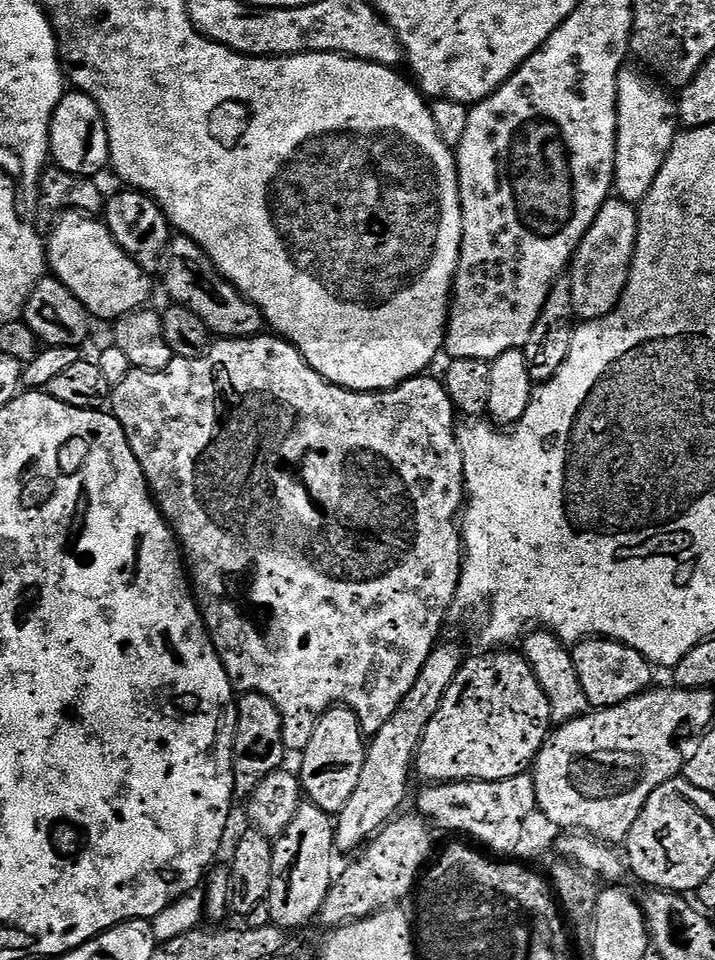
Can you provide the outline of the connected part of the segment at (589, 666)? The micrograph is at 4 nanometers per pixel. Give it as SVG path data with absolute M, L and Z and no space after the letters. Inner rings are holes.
M585 638L571 649L571 653L574 670L578 670L578 682L582 682L582 690L593 709L613 708L616 704L624 704L641 692L649 691L653 683L653 665L642 654L638 654L638 650L618 640Z

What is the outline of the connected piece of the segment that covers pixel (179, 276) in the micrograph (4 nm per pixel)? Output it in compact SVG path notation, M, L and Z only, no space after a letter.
M206 253L201 256L166 258L163 276L171 299L194 310L194 314L198 314L198 318L202 318L202 322L206 322L208 329L217 337L247 338L257 335L265 327L266 321L260 307L241 296L240 291L212 265L212 259Z

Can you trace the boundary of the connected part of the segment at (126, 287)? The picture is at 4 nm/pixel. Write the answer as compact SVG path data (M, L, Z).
M65 212L59 217L60 225L52 232L52 237L46 240L46 260L50 272L55 279L61 280L65 286L82 302L89 317L115 322L120 317L145 307L149 303L148 295L152 292L149 273L128 257L118 246L118 242L110 234L108 225L96 218L85 218L78 212Z

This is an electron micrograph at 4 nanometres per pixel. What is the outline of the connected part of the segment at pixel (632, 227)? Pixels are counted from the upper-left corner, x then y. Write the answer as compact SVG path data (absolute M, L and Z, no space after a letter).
M609 198L598 210L588 232L580 239L576 254L570 261L570 275L572 311L581 321L601 320L620 305L632 269L639 221L637 209L628 201Z

